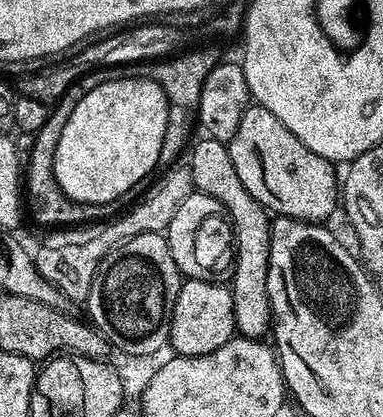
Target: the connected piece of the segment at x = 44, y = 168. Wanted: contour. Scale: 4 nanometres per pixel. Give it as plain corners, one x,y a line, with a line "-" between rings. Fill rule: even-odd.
79,81
78,84
68,87
68,91
58,100
58,104
51,108
48,119
40,131
33,134
32,141
34,146
30,149
30,157
24,161
24,205
34,216
34,221
42,227
73,227
83,223
94,223
99,219
106,219
111,216
110,205
79,205
76,201
71,201
69,197
62,194
62,189
56,183
54,178
54,160
56,159
56,143
64,123
68,123
68,115
76,111
76,103
84,99
84,90
88,83

